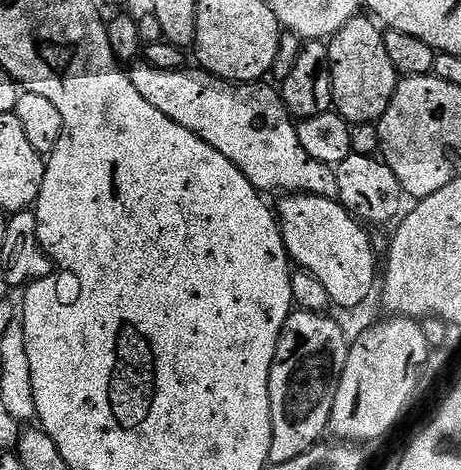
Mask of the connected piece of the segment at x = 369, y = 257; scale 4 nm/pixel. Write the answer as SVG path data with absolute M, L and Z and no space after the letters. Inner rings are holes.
M313 197L310 200L307 199L291 199L287 206L283 209L283 217L282 220L284 222L291 221L288 225L284 224L282 226L283 231L283 241L287 244L287 256L291 258L292 262L302 272L312 273L316 279L321 283L321 287L325 289L327 292L327 296L329 298L330 303L332 302L335 305L340 305L343 309L355 309L359 304L362 303L363 300L366 299L367 296L371 293L371 288L376 288L377 285L377 269L375 273L375 249L371 246L371 237L366 233L364 226L360 224L358 220L348 210L344 209L342 204L338 200L330 201L329 199L321 199L320 197Z

